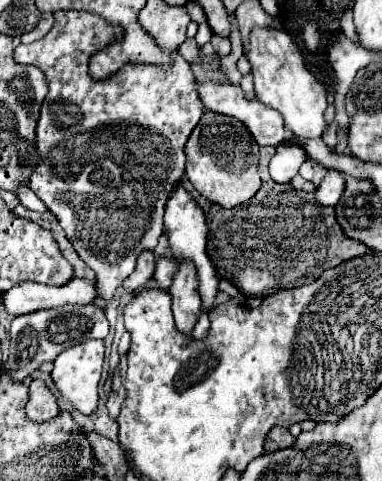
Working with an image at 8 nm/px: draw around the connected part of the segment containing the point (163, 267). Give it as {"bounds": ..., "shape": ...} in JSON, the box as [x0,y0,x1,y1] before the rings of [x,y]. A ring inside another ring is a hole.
{"bounds":[155,259,175,289],"shape":[[[159,259],[157,267],[155,267],[155,281],[157,281],[163,289],[169,289],[169,281],[173,281],[173,269],[175,269],[175,261]]]}

